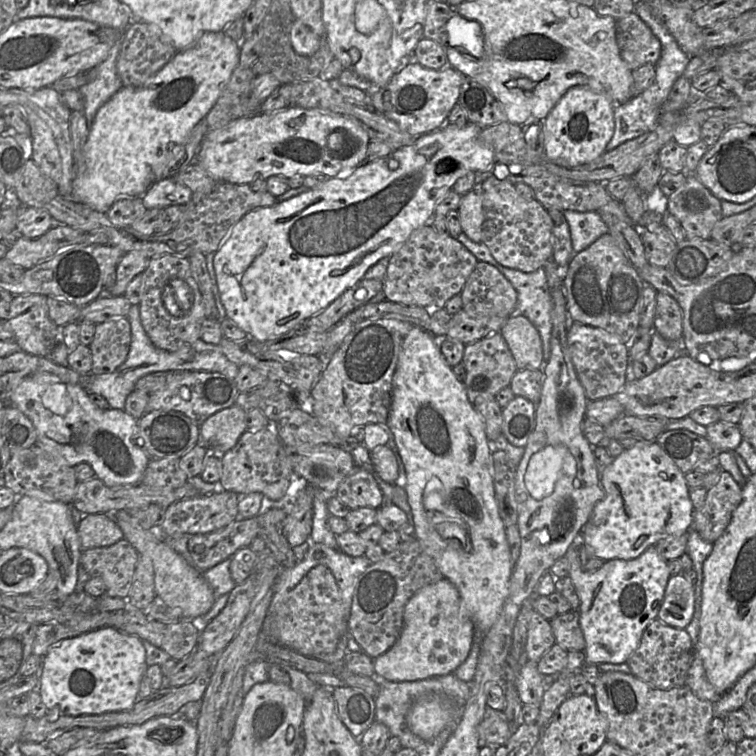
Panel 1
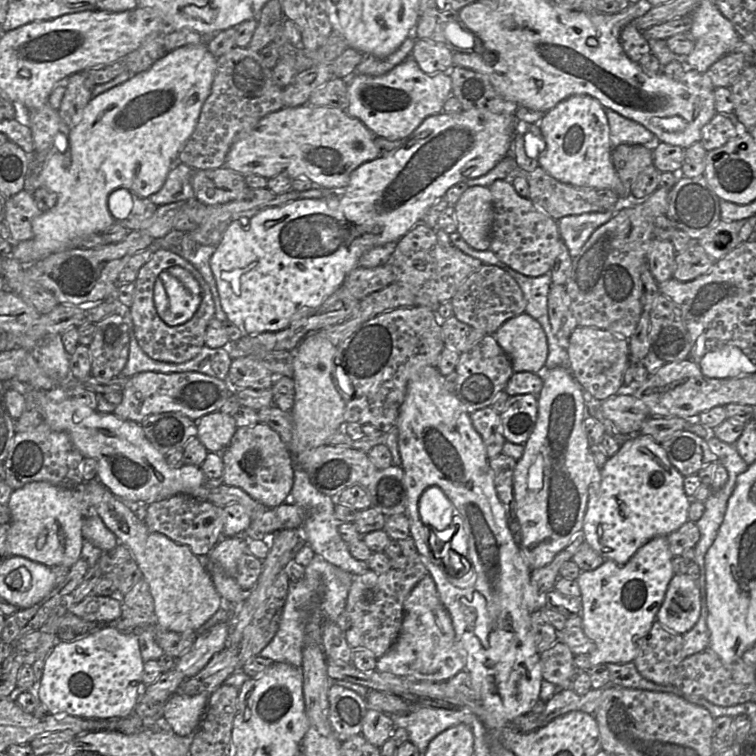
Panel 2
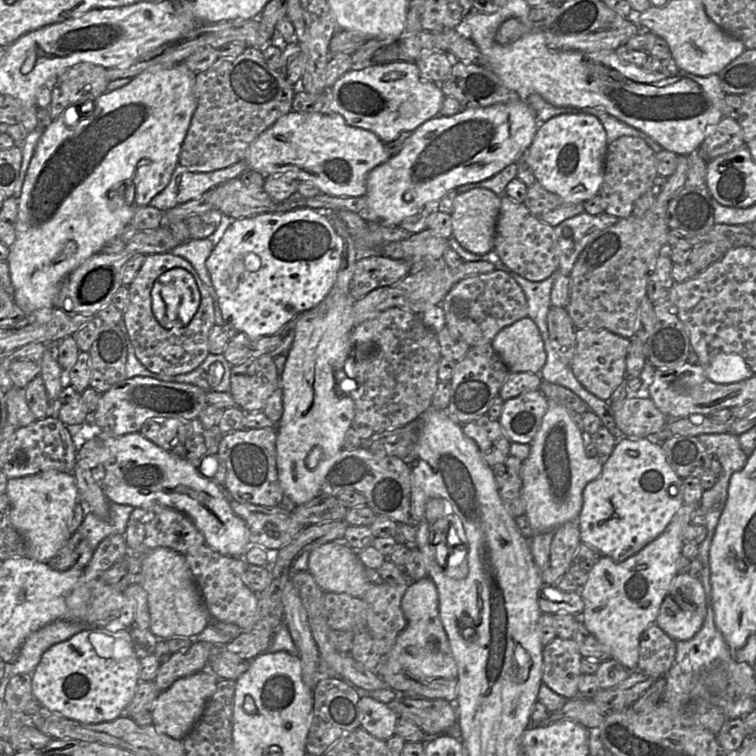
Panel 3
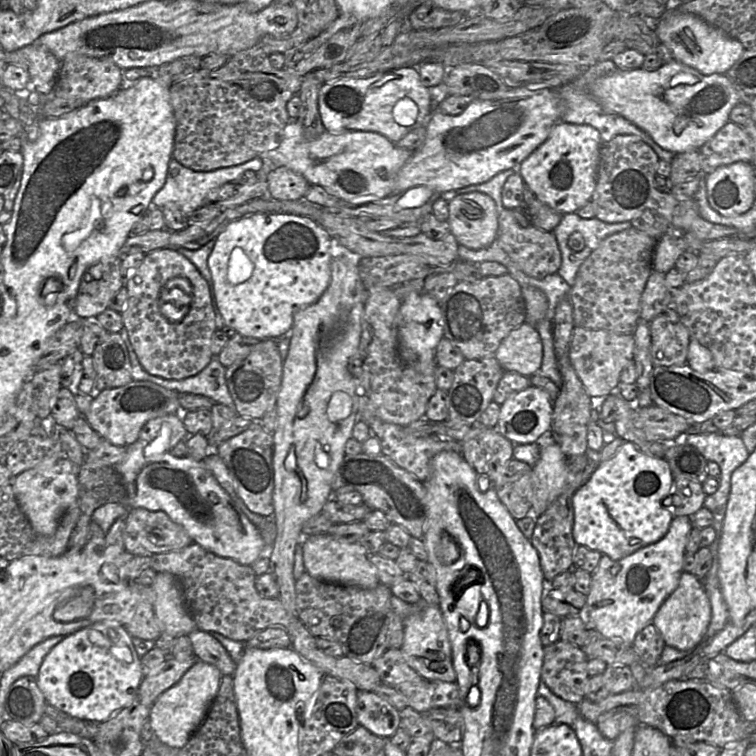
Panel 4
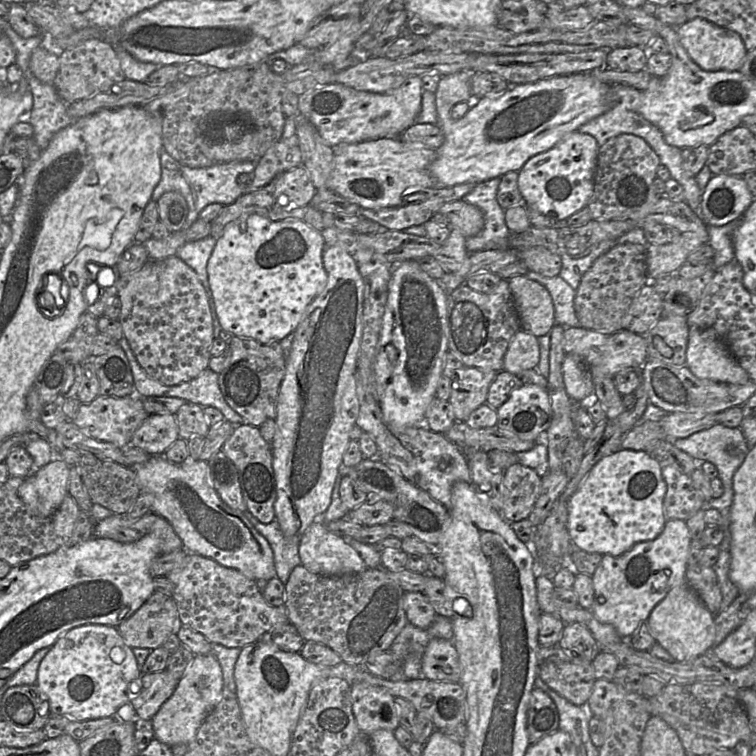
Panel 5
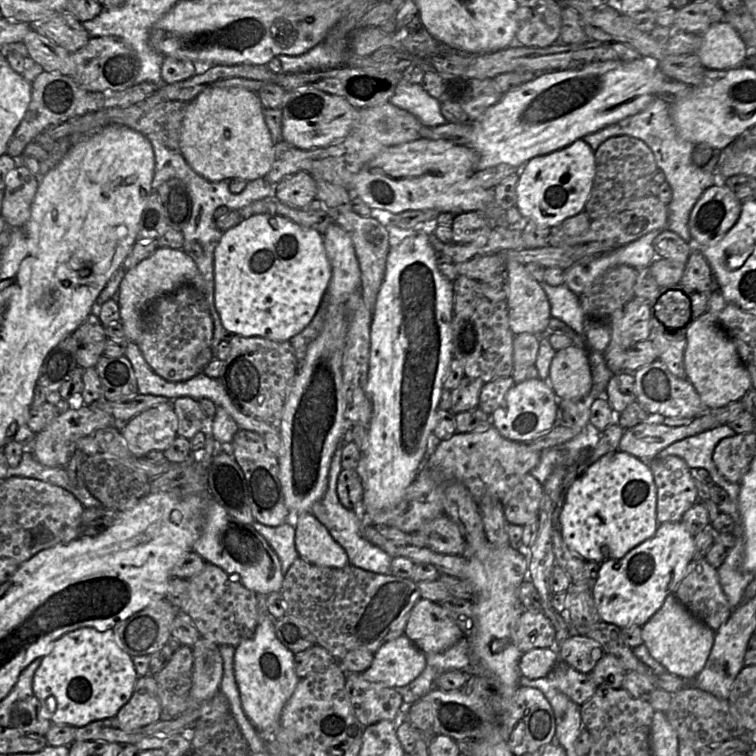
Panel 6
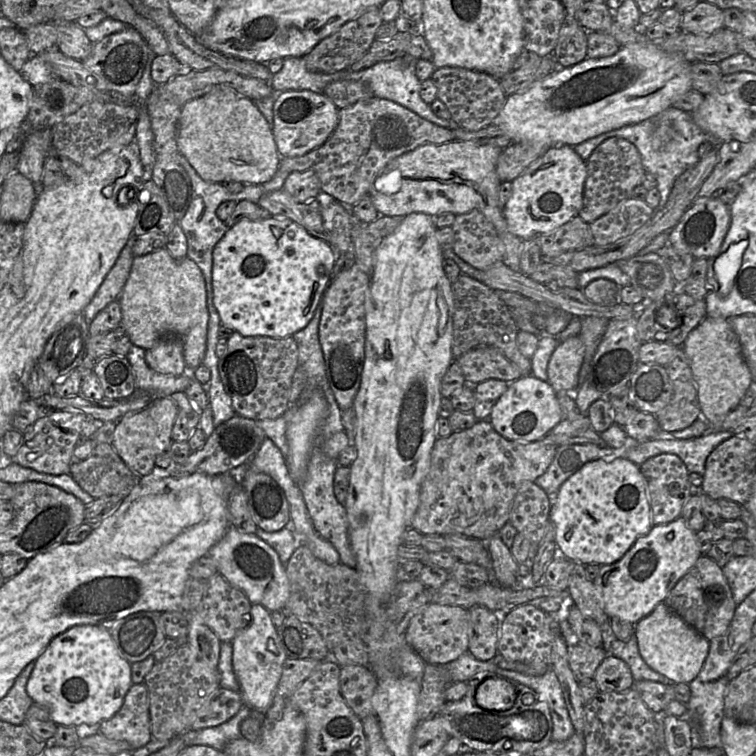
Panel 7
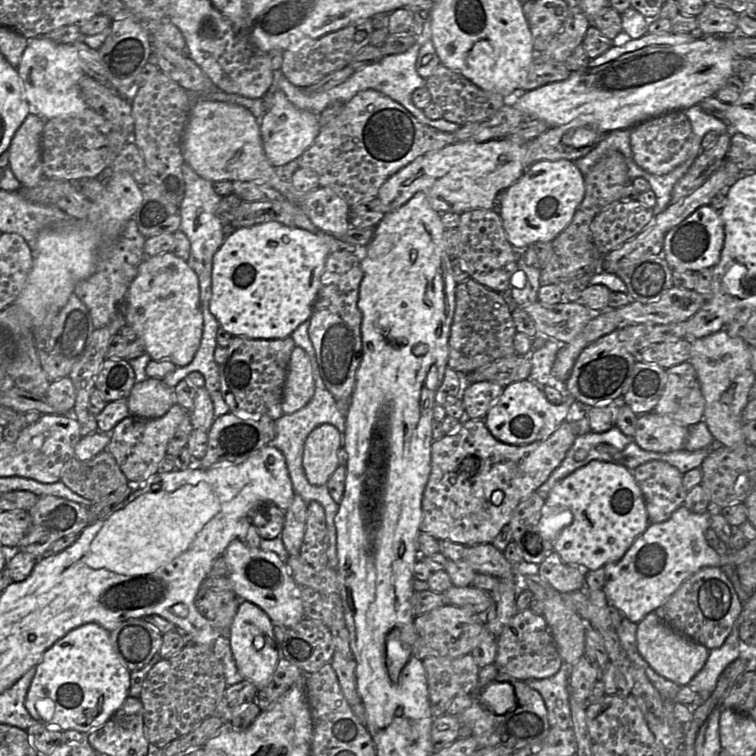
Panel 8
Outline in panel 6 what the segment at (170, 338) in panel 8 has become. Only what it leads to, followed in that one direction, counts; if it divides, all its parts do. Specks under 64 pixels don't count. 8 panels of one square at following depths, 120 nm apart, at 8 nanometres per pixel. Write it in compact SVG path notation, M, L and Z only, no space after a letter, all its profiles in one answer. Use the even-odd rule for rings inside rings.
M159 247L151 256L127 271L117 293L119 321L125 332L124 337L130 342L137 342L142 334L142 315L145 308L155 299L172 293L184 284L191 284L199 291L205 292L205 281L198 267L182 249Z

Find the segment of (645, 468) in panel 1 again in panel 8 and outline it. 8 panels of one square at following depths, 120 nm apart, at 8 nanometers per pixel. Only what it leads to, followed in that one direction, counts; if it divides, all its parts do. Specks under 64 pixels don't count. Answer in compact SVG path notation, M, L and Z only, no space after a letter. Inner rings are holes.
M592 460L554 485L544 501L542 515L547 517L560 510L569 510L572 513L571 522L558 531L552 542L553 551L563 562L583 570L604 567L608 563L619 561L635 539L645 532L649 525L648 516L645 501L634 479L633 471L620 463Z

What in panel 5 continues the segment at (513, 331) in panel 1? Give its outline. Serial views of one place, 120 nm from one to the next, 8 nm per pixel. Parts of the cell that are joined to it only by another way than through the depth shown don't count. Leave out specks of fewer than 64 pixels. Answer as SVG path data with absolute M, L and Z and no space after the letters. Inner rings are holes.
M519 329L504 355L503 370L519 376L529 369L537 369L540 349L538 337Z

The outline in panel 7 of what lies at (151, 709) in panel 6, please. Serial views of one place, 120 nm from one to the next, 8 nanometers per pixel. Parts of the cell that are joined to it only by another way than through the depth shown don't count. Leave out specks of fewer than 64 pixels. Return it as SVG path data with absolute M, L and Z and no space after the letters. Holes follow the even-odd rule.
M144 682L132 684L119 711L110 719L99 723L99 733L111 740L126 741L136 750L151 741L151 721L148 689Z

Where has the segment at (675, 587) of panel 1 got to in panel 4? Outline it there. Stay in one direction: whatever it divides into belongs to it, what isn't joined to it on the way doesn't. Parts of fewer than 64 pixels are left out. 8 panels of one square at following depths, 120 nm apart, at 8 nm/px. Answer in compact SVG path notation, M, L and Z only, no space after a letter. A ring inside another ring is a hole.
M682 572L677 587L661 604L651 623L657 628L666 645L691 651L704 639L710 619L711 607L703 587L703 579L692 573Z

